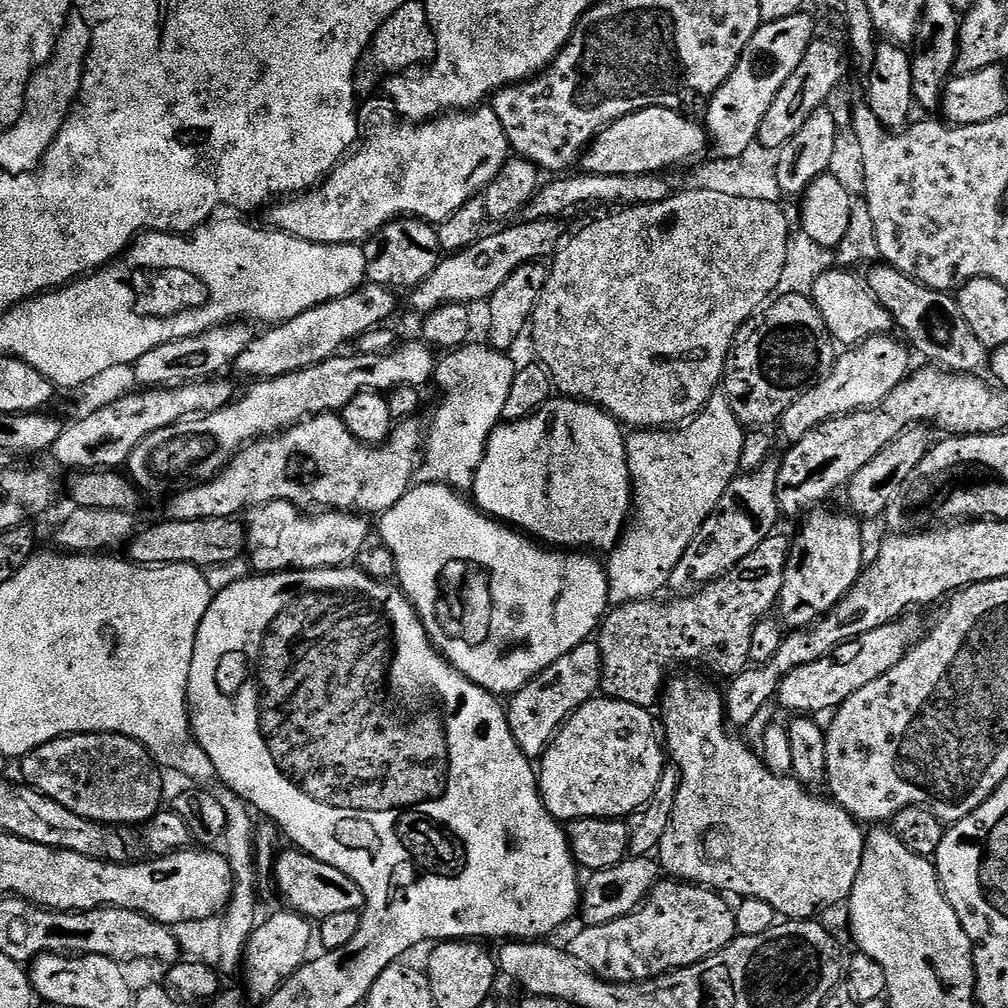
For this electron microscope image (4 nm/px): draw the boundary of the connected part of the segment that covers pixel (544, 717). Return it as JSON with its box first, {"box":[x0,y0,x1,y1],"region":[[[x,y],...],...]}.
{"box":[506,642,601,758],"region":[[[585,642],[570,650],[570,654],[562,654],[558,662],[546,666],[546,670],[526,682],[526,686],[512,693],[506,704],[508,725],[514,734],[514,742],[518,742],[524,756],[539,758],[544,755],[544,751],[569,716],[601,691],[601,674],[600,645],[596,642]]]}

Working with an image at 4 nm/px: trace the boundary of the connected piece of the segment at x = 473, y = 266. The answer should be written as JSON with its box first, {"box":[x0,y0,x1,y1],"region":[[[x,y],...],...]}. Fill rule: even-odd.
{"box":[411,219,561,314],"region":[[[559,219],[512,222],[501,227],[504,228],[501,232],[488,232],[460,252],[445,255],[434,271],[421,284],[411,289],[413,310],[427,314],[438,310],[443,304],[475,306],[479,300],[480,303],[487,302],[494,290],[498,290],[498,286],[502,286],[502,282],[506,282],[510,274],[514,274],[514,270],[518,270],[523,264],[543,261],[543,256],[551,257],[557,251],[561,243],[560,225]]]}

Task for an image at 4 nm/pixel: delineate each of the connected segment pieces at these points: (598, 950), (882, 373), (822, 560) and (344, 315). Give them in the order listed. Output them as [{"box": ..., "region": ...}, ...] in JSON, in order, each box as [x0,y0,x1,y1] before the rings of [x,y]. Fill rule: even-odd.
[{"box":[566,878,738,982],"region":[[[664,878],[653,886],[650,894],[644,899],[644,903],[630,914],[614,922],[581,927],[581,932],[569,944],[566,944],[566,950],[604,980],[614,982],[653,980],[656,976],[663,976],[666,972],[674,971],[675,968],[694,966],[710,958],[715,952],[722,950],[736,939],[738,935],[736,913],[733,905],[728,905],[724,900],[727,899],[713,889],[675,878]]]},{"box":[778,334,909,442],"region":[[[881,334],[871,336],[862,343],[849,347],[845,354],[837,355],[828,375],[806,390],[794,402],[778,421],[778,429],[788,442],[795,442],[806,438],[810,430],[814,430],[822,422],[832,420],[835,416],[845,416],[851,412],[861,412],[863,408],[872,408],[880,404],[900,383],[909,375],[907,343],[895,340],[895,335]]]},{"box":[778,506,866,630],"region":[[[817,506],[808,512],[800,533],[790,540],[778,601],[778,619],[788,630],[807,630],[821,620],[856,585],[866,567],[861,521],[847,511],[827,512],[825,508]]]},{"box":[234,282,397,381],"region":[[[365,282],[360,287],[355,288],[350,294],[342,298],[334,298],[325,304],[315,304],[310,310],[298,314],[298,318],[290,318],[283,324],[278,324],[264,330],[264,333],[253,335],[250,346],[238,354],[234,368],[244,376],[256,376],[257,381],[273,380],[275,376],[285,376],[298,370],[306,370],[318,362],[326,362],[330,357],[337,355],[341,351],[343,344],[348,344],[351,340],[363,338],[365,334],[389,323],[388,319],[396,312],[397,293],[393,289],[382,285]]]}]

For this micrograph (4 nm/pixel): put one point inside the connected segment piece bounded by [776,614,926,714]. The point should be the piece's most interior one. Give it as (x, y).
(820, 686)

